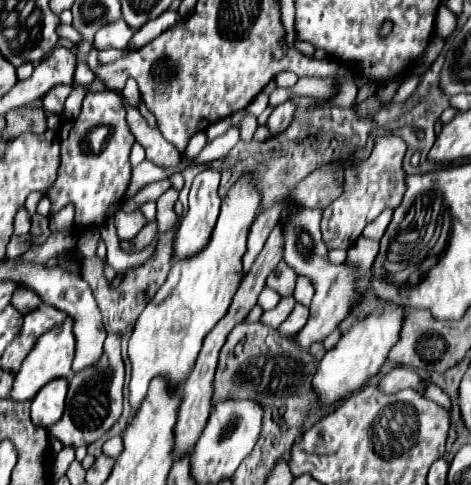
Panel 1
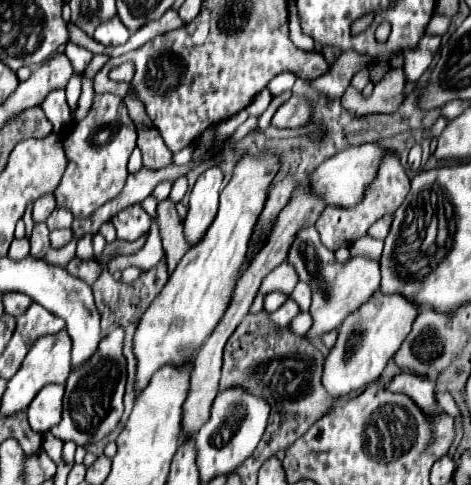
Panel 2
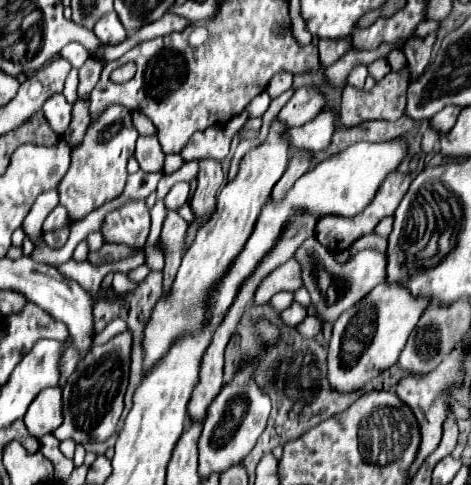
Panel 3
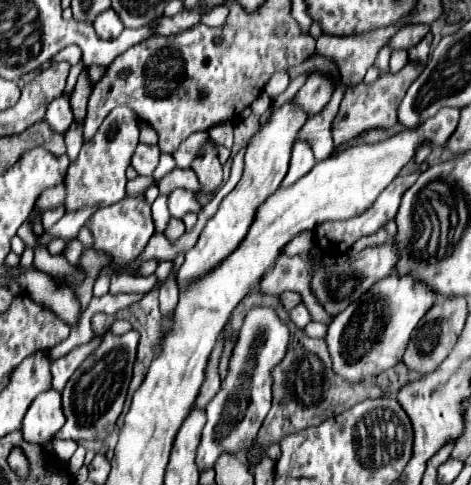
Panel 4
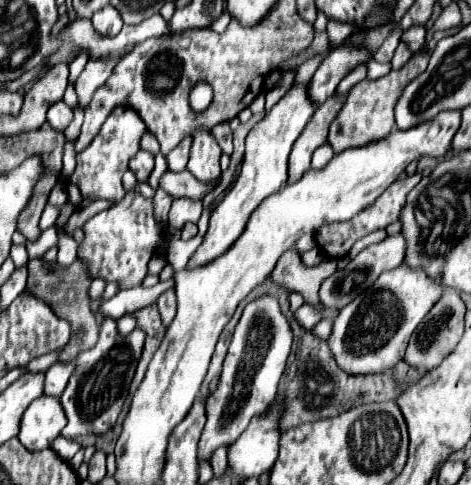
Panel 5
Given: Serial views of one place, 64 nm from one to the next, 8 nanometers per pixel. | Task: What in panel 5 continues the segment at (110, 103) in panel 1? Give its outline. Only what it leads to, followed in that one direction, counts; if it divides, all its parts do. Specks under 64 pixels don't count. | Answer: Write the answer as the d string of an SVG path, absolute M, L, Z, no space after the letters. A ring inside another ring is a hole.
M116 106L108 120L102 124L96 138L78 154L76 170L72 172L70 180L66 180L68 190L68 204L74 208L82 208L94 200L110 200L120 202L126 194L122 186L122 174L128 170L128 160L140 150L140 139L146 132L146 125L132 108Z

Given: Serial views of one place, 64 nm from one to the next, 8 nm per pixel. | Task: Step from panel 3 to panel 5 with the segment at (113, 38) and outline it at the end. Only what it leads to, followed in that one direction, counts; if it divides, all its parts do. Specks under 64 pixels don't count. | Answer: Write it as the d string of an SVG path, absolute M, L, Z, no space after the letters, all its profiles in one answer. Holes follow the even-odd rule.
M106 6L100 12L96 12L92 16L92 26L96 28L96 32L100 32L102 36L116 36L122 30L122 18L116 12L116 8Z

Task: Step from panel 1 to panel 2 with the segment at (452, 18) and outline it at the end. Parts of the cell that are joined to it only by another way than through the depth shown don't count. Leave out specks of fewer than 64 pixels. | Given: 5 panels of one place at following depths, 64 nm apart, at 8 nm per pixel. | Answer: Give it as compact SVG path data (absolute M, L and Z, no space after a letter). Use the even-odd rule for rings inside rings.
M434 14L428 28L426 28L426 34L438 34L438 36L444 36L448 32L448 26L450 26L450 16L444 16L444 14Z

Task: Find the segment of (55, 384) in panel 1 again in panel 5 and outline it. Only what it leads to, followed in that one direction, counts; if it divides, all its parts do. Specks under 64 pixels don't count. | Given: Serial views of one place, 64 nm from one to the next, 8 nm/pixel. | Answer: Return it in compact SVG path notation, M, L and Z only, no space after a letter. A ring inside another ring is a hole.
M42 394L24 412L18 438L30 452L44 450L50 448L52 440L60 436L60 430L64 426L66 416L60 400L56 396Z

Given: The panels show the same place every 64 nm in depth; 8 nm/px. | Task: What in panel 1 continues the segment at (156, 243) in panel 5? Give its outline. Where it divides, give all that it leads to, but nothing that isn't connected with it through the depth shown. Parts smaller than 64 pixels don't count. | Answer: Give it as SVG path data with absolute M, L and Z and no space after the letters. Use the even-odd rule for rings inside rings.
M118 210L114 214L114 222L116 222L116 228L118 228L118 238L120 240L132 240L142 230L142 226L146 224L146 218L142 216L142 212L126 214L126 212Z

